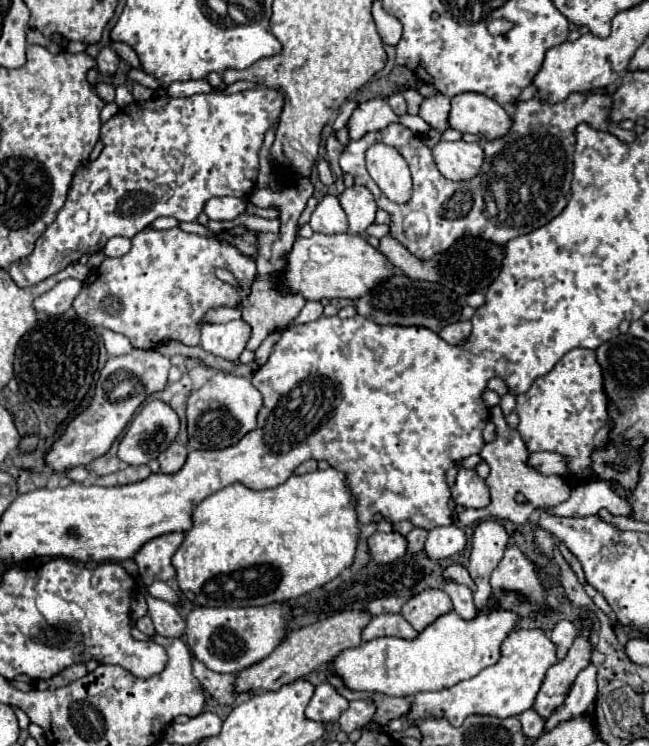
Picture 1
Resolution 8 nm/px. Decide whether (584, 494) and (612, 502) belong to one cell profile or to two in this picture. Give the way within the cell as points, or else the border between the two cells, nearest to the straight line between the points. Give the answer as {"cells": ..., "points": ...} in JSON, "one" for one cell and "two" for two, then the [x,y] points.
{"cells":"one","points":[[598,492]]}

